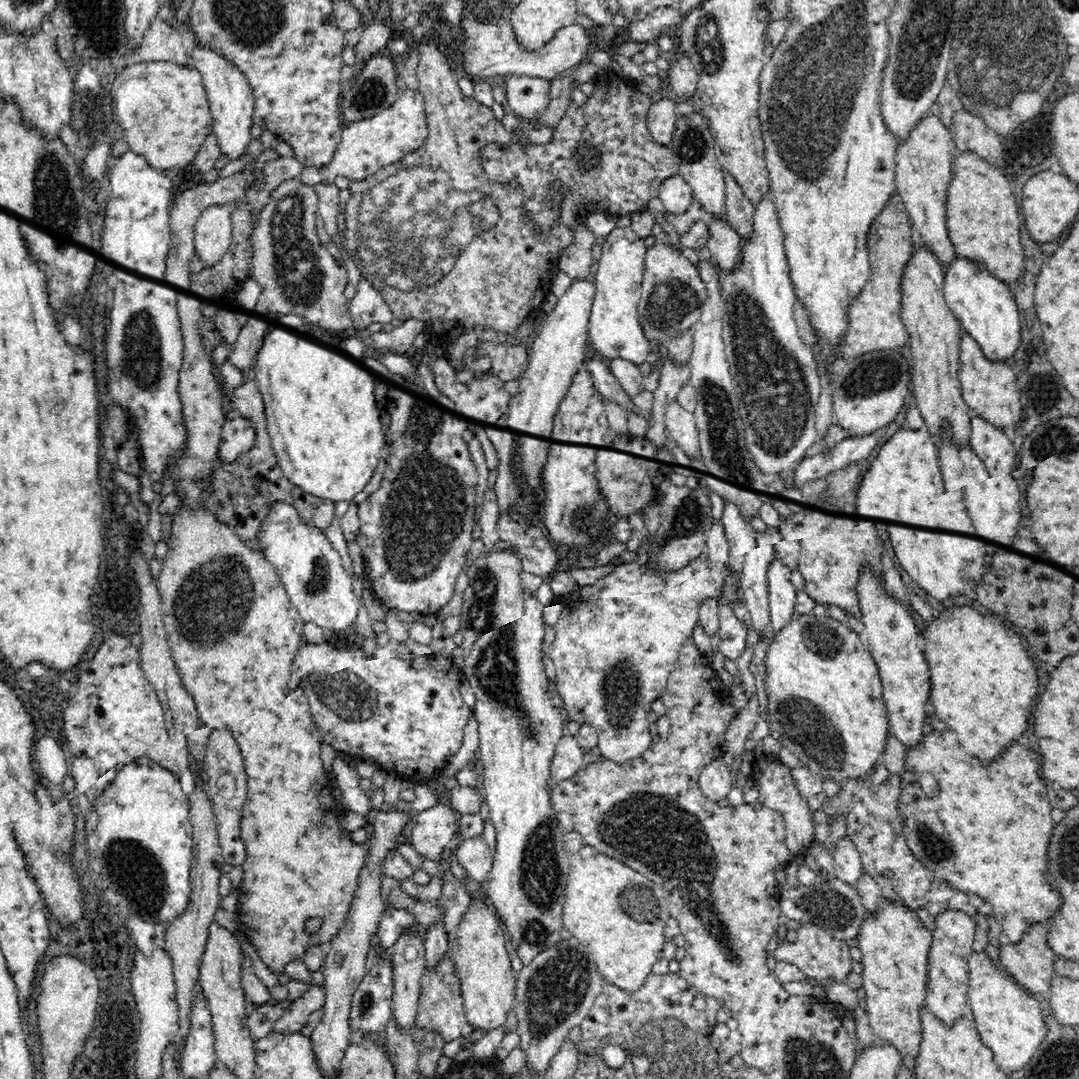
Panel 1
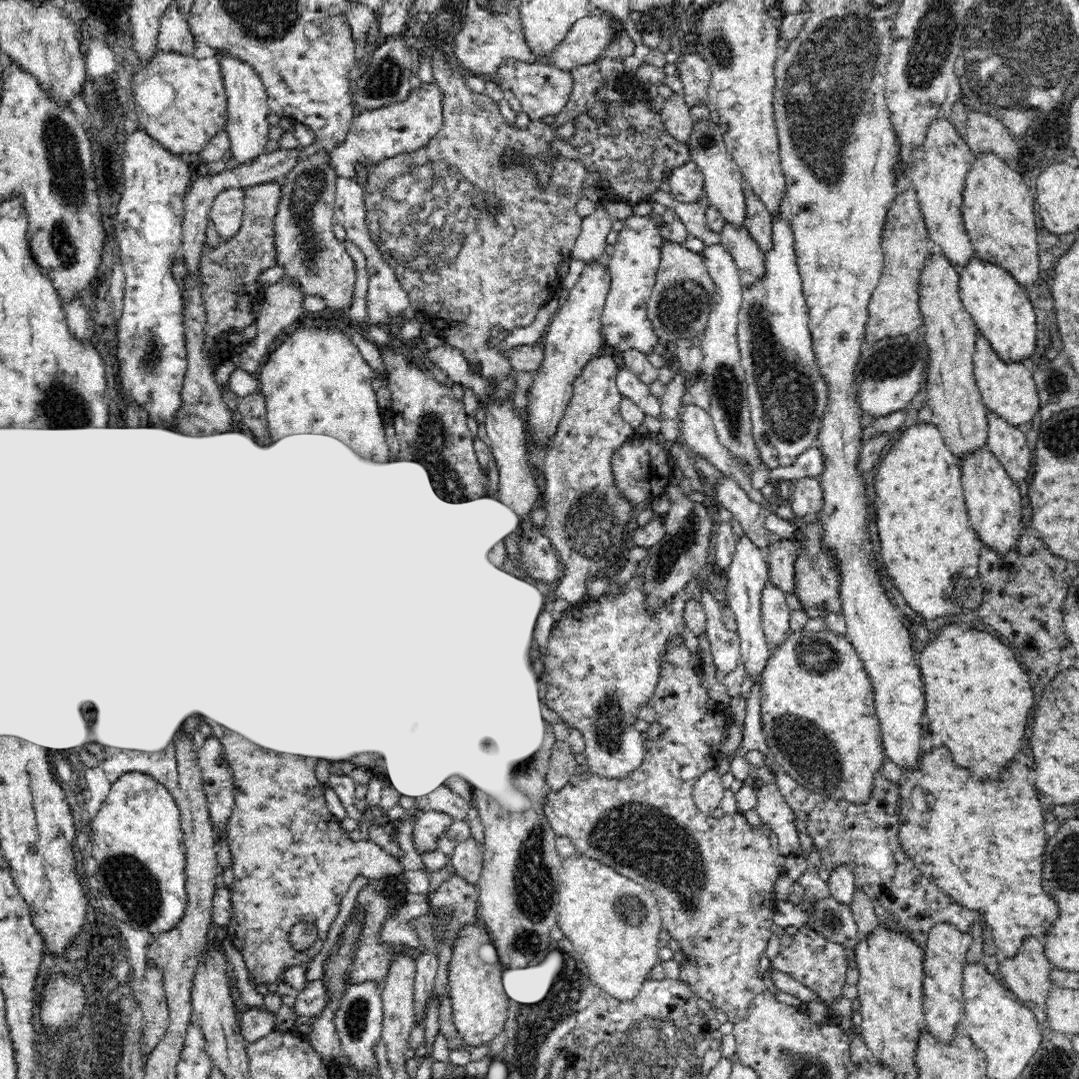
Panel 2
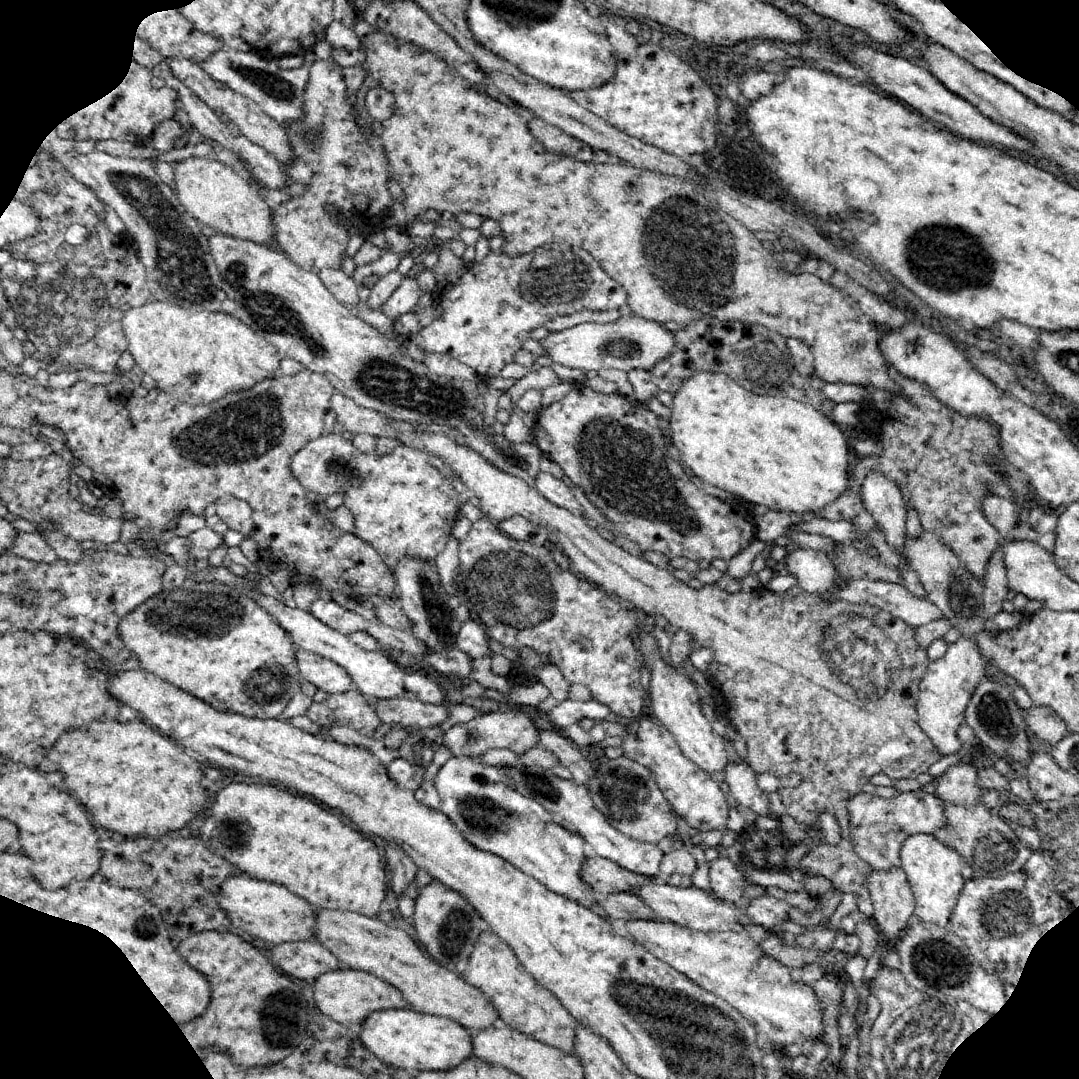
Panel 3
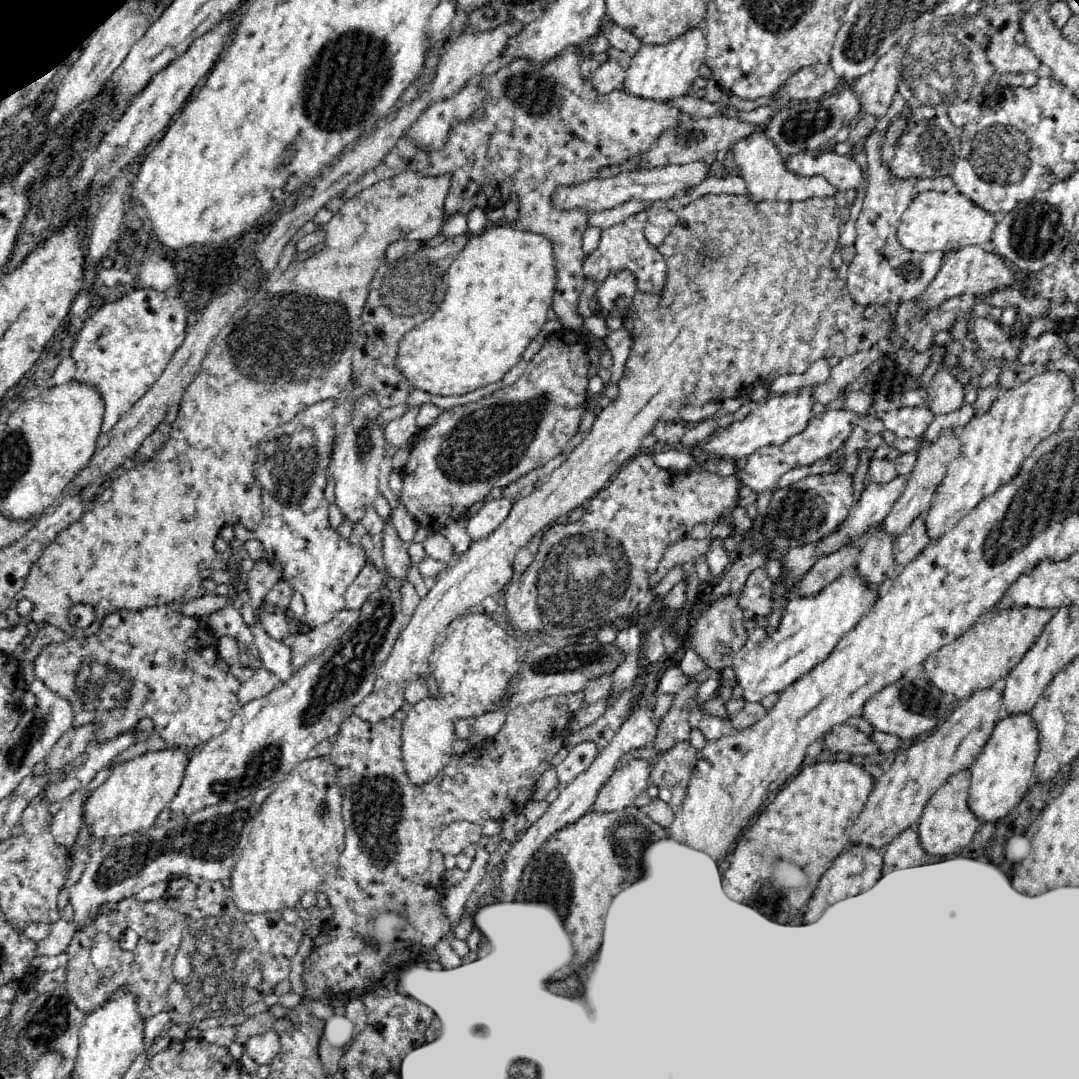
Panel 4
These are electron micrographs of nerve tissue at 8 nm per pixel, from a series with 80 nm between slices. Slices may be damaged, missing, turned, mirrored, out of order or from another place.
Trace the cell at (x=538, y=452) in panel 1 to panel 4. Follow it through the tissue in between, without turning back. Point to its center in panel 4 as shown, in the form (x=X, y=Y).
(x=778, y=418)

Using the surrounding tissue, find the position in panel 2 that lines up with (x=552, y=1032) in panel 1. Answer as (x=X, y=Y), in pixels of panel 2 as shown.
(x=543, y=1037)

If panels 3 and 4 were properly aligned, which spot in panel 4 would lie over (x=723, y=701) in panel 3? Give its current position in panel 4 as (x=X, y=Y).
(x=733, y=390)

